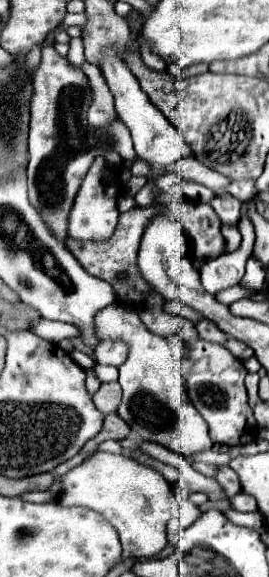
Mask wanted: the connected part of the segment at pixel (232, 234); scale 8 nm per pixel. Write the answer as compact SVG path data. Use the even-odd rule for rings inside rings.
M222 225L222 235L224 235L224 239L226 239L226 253L232 253L232 251L236 251L236 249L240 247L242 237L240 237L240 231L238 231L236 227Z

